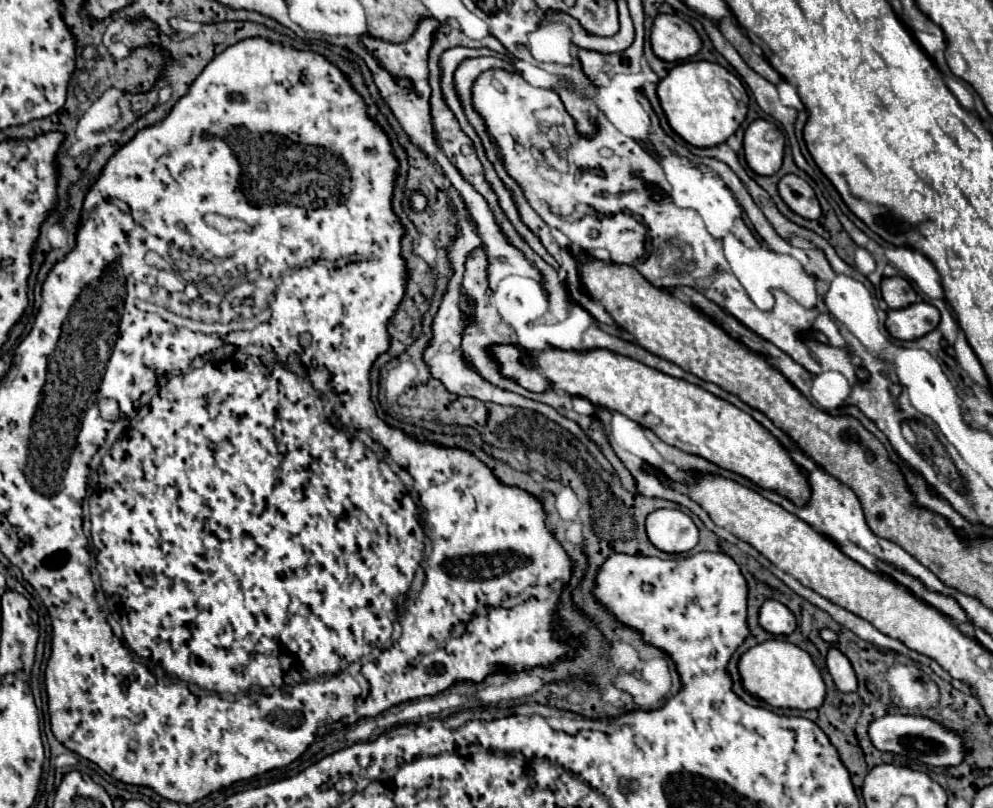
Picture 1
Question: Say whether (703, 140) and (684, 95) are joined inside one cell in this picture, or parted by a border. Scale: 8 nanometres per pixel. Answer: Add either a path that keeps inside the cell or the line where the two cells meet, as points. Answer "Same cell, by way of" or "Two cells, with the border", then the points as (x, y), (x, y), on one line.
Same cell, by way of (698, 118)

